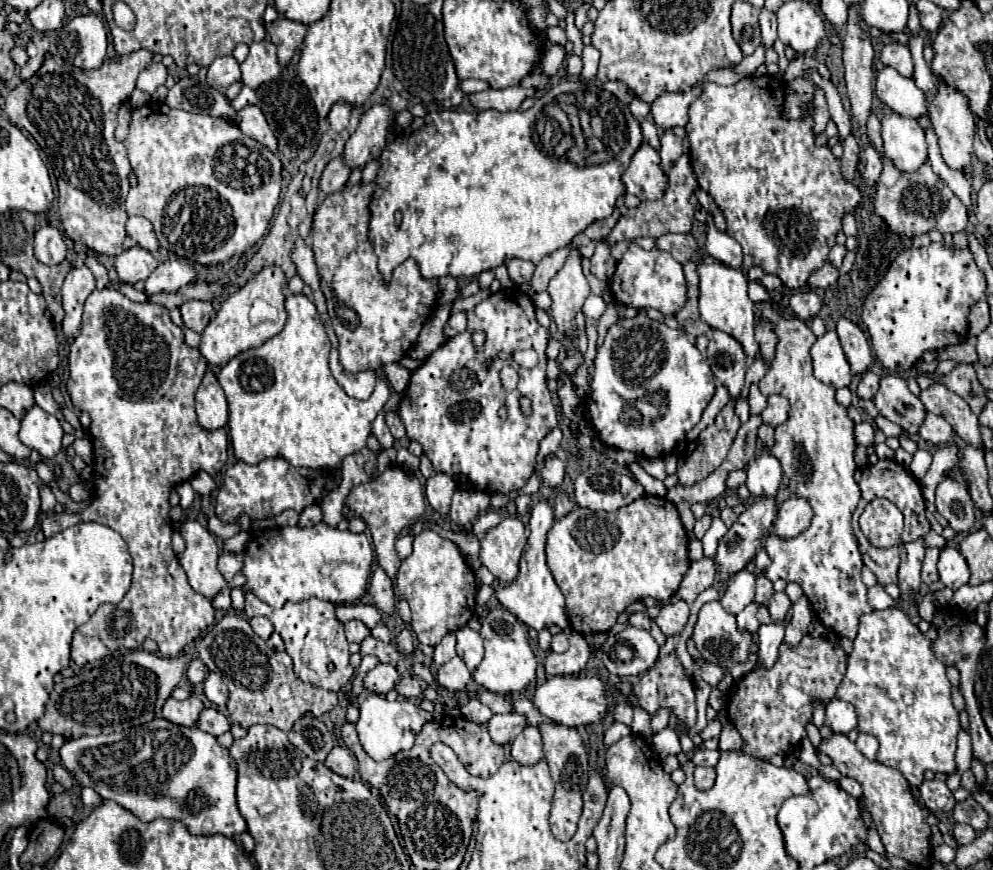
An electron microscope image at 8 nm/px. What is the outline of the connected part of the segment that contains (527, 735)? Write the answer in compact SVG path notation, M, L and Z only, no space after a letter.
M526 726L524 732L512 742L512 758L524 766L534 766L544 758L542 738L538 728Z

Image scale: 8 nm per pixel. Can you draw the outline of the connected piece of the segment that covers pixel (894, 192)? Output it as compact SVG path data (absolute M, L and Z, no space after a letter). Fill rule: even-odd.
M884 156L884 170L878 180L878 190L874 198L874 210L880 218L884 218L892 232L900 236L918 236L930 232L932 228L950 234L966 230L968 210L956 198L956 194L936 176L930 164L922 164L916 172L898 172L892 162Z

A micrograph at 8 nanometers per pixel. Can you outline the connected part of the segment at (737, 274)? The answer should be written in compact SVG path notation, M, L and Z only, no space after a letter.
M700 260L696 264L696 272L700 278L700 316L706 324L712 328L724 330L730 336L734 336L742 346L744 352L750 358L758 356L758 346L754 340L754 302L748 298L748 280L742 270L730 268L722 262L704 262Z

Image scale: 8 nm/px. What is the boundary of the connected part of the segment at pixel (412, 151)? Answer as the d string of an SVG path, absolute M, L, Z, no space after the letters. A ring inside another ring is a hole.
M606 92L600 96L598 114L604 120L604 134L600 140L606 146L608 160L604 164L586 166L572 164L564 158L552 158L542 150L534 130L540 110L542 100L524 112L498 112L494 108L482 112L428 112L422 118L414 118L402 134L386 144L374 180L376 190L368 206L368 238L378 256L378 270L386 284L394 268L408 258L416 260L420 274L428 280L438 280L442 276L472 278L484 270L508 264L512 258L538 264L550 252L568 246L586 226L612 214L616 200L626 192L620 176L642 142L640 124L630 108ZM396 212L402 214L400 224L396 224Z

